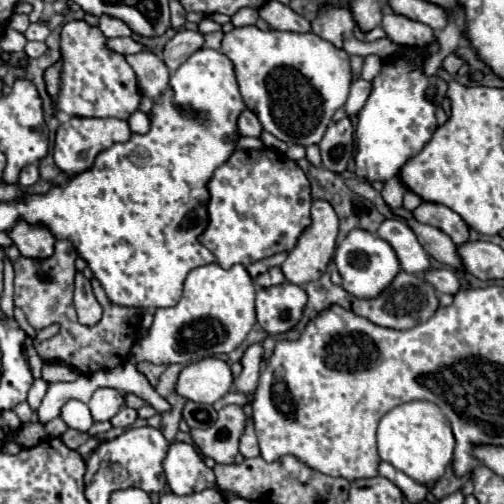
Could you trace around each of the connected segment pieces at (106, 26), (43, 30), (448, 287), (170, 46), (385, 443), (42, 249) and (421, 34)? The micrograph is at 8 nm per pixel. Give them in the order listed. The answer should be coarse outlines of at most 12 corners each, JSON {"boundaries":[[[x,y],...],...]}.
{"boundaries":[[[101,16],[99,28],[105,38],[131,36],[127,24]],[[29,24],[23,36],[43,42],[51,30],[43,24]],[[449,268],[423,274],[439,294],[455,294],[459,276]],[[179,30],[163,48],[163,62],[175,72],[203,46],[203,34]],[[433,402],[381,418],[377,450],[421,484],[453,460],[451,424]],[[15,224],[9,236],[31,260],[53,254],[55,238],[41,224]],[[385,12],[381,28],[403,46],[435,40],[427,24]]]}

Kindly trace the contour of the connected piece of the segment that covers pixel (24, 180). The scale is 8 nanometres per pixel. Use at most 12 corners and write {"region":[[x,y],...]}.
{"region":[[31,164],[21,170],[21,188],[39,180],[39,166]]}

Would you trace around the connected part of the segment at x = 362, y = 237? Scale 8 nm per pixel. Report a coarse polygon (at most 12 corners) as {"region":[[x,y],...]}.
{"region":[[351,230],[335,252],[343,288],[375,298],[401,270],[377,234]]}

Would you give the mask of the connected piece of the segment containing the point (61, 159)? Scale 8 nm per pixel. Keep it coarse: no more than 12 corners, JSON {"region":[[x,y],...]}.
{"region":[[69,116],[55,138],[67,174],[93,166],[99,152],[131,138],[119,118]]}

